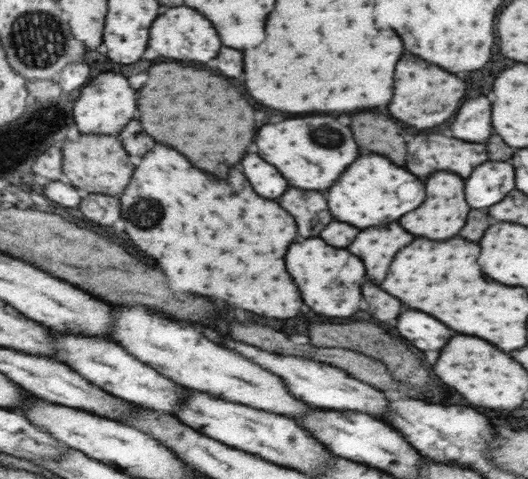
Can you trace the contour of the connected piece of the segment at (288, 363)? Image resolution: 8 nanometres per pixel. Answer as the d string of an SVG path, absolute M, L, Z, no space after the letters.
M226 339L224 347L230 347L230 349L238 351L240 355L246 355L246 359L250 359L250 361L258 363L260 367L266 367L268 371L274 371L274 375L286 379L286 385L290 387L290 393L296 399L302 399L304 403L310 403L314 407L324 407L324 409L332 409L332 411L366 411L366 415L374 415L376 419L380 419L388 411L388 401L386 401L382 391L376 391L374 387L370 387L366 383L360 383L358 379L352 379L350 375L346 375L346 371L342 371L338 367L330 367L330 365L300 359L300 357L266 353L266 351L256 349L256 347L232 341L232 339Z

